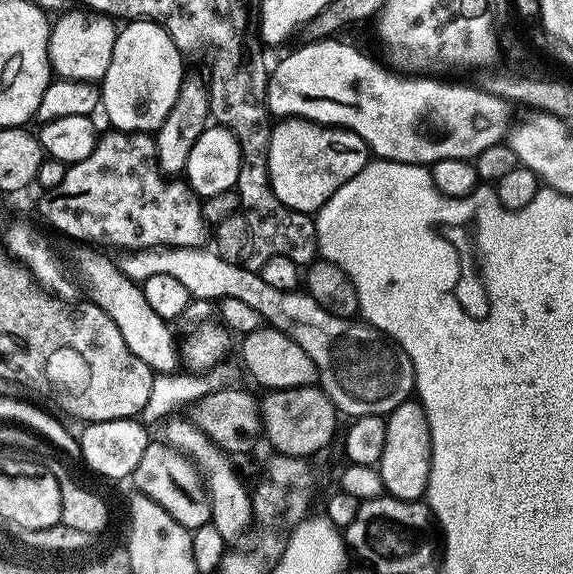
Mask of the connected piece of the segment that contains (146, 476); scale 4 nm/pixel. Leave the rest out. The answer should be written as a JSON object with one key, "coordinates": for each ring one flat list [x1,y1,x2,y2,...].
{"coordinates":[[152,441,145,448,145,456,141,456,141,464,137,464,133,475,134,489,149,496,149,500,161,504,161,508,165,508,165,512,169,512,173,520,177,520,189,531,211,522,211,500,205,478,201,470,194,465,198,466,183,451,175,449,166,441]]}

